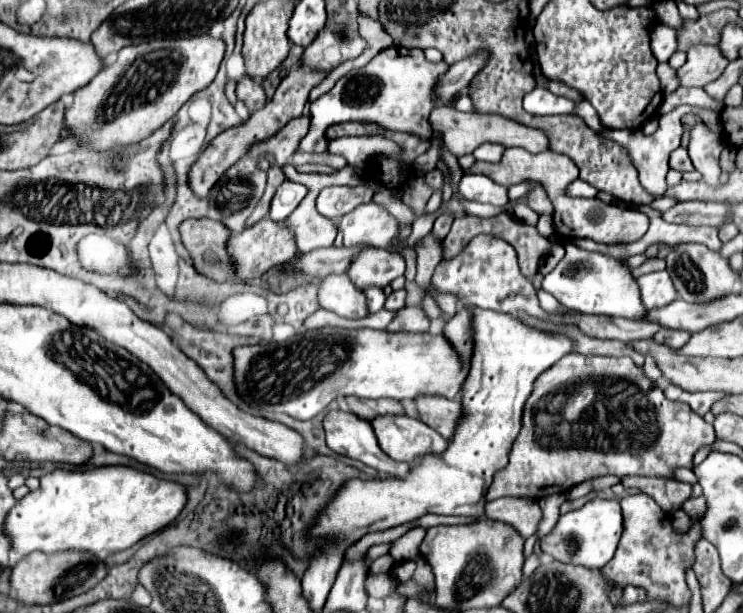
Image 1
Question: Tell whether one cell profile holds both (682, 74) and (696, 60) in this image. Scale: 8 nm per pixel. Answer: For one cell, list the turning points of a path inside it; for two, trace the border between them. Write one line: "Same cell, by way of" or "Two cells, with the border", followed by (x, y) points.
Same cell, by way of (682, 72)

